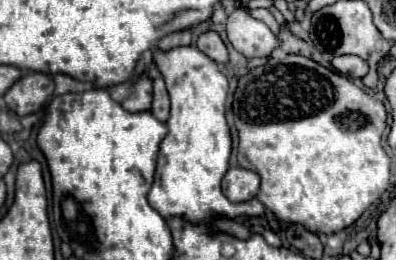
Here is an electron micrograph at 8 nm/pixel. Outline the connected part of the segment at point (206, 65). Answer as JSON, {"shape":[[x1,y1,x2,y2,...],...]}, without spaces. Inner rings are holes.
{"shape":[[193,46,173,48,169,52,155,50,153,60,171,96,171,116,167,120,169,132,159,146,155,182,147,196,149,204,165,220,177,216,209,228,215,228,217,218,261,216,263,204,257,198,253,198,253,202,233,204,221,192,221,180,229,168,233,142,225,120,227,78,221,74,219,64]]}

